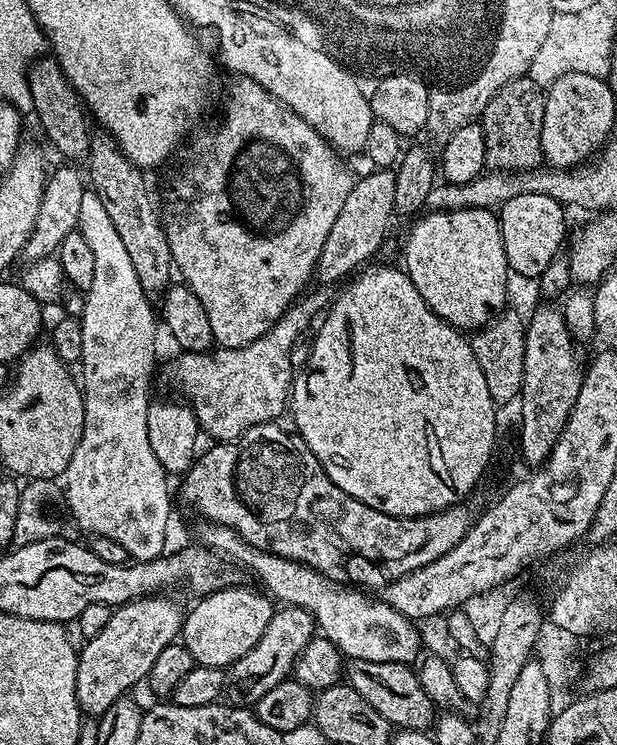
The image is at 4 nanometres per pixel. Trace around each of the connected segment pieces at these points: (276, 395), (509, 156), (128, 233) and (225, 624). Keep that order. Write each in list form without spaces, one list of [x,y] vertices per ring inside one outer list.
[[[331,287],[314,288],[301,295],[269,332],[244,348],[181,351],[180,357],[169,366],[173,382],[184,391],[183,399],[190,405],[201,429],[213,436],[213,441],[238,440],[246,430],[279,421],[283,412],[285,415],[294,379],[292,351],[303,338],[304,331],[323,317],[334,299]]]
[[[531,75],[519,76],[517,80],[506,82],[486,106],[482,117],[485,165],[493,172],[525,172],[541,167],[545,163],[542,150],[542,114],[544,111],[543,87],[532,81]]]
[[[107,134],[91,137],[91,152],[88,155],[86,176],[90,188],[97,192],[103,206],[114,222],[123,245],[134,264],[138,282],[149,298],[163,297],[174,280],[174,265],[170,254],[170,242],[164,233],[161,213],[152,205],[152,196],[148,193],[145,173],[124,157],[124,151]]]
[[[229,586],[209,596],[201,596],[192,609],[187,609],[182,643],[197,664],[227,669],[235,660],[242,658],[258,638],[262,638],[262,630],[266,630],[274,611],[273,601],[263,591],[255,592],[244,587]]]

